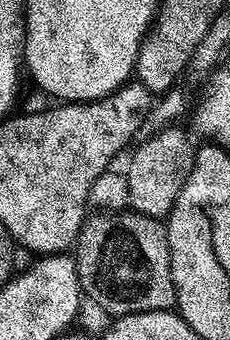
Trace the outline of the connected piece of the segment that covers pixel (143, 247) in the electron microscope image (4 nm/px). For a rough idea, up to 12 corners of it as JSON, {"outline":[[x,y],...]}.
{"outline":[[88,215],[82,295],[108,317],[176,307],[162,219]]}

